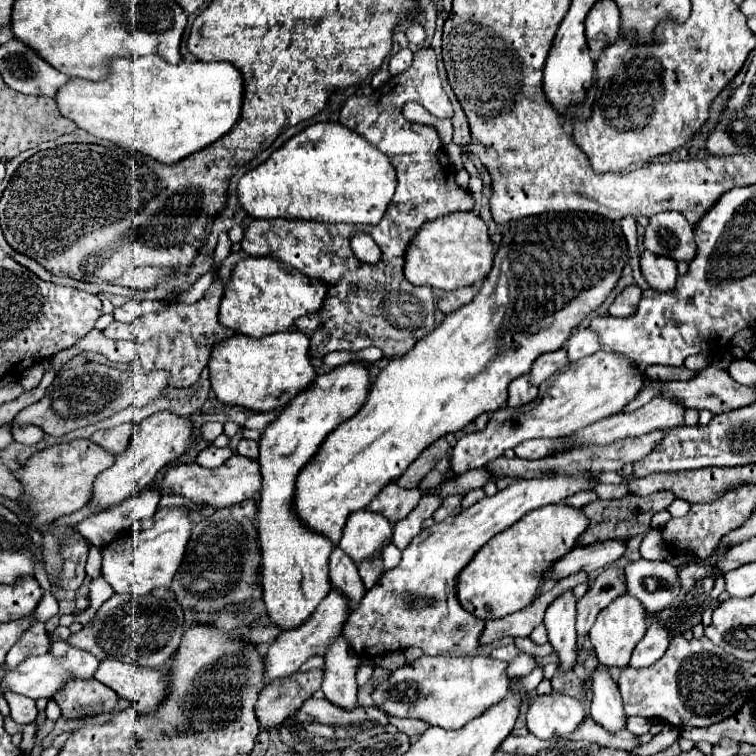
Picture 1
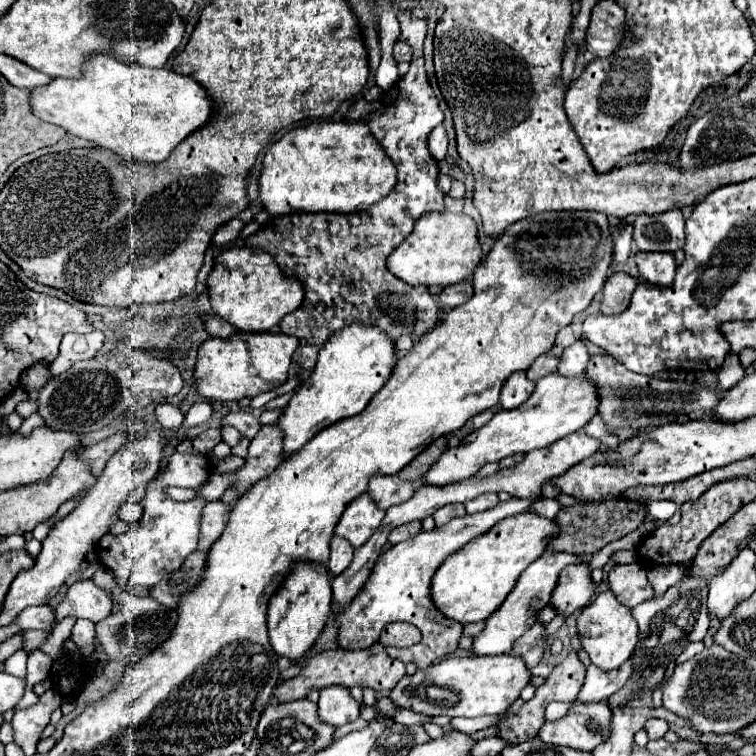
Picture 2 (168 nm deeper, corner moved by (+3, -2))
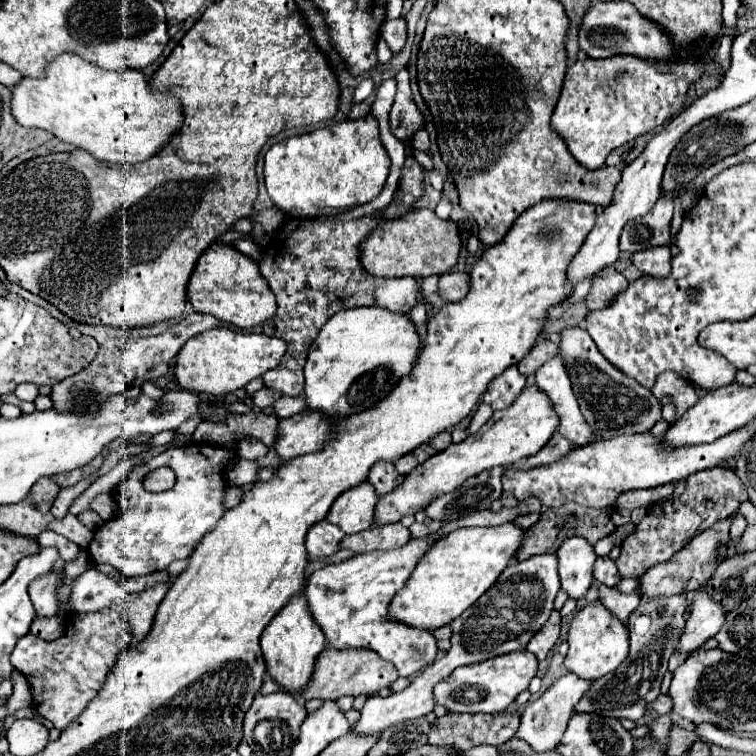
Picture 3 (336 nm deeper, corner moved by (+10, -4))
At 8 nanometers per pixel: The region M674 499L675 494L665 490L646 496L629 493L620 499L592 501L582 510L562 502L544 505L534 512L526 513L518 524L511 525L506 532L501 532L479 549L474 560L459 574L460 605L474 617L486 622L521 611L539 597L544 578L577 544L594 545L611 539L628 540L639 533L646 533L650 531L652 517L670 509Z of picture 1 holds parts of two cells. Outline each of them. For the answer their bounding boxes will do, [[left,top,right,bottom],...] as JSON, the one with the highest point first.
[[579,491,675,545],[458,502,589,621]]

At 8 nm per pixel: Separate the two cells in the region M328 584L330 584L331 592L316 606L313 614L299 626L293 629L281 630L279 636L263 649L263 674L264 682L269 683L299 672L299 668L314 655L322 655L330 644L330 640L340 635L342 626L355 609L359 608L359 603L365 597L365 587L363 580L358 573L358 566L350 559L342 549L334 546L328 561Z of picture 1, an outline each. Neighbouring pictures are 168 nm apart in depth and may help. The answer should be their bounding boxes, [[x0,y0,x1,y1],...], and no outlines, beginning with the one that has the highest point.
[[328,546,366,614],[263,592,348,683]]

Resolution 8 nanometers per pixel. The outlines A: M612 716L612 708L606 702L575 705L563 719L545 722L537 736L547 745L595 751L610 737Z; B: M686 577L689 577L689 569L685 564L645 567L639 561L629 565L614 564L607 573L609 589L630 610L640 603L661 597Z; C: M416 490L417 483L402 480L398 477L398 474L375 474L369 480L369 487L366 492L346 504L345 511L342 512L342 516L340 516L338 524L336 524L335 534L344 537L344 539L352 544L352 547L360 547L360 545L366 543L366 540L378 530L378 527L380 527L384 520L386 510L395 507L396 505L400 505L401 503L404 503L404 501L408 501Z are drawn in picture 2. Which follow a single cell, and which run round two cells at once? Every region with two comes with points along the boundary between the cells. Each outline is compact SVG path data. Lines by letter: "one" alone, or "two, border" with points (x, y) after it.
A: one
B: two, border (646, 567), (646, 578), (651, 587), (653, 597)
C: two, border (367, 489), (371, 498), (385, 510)

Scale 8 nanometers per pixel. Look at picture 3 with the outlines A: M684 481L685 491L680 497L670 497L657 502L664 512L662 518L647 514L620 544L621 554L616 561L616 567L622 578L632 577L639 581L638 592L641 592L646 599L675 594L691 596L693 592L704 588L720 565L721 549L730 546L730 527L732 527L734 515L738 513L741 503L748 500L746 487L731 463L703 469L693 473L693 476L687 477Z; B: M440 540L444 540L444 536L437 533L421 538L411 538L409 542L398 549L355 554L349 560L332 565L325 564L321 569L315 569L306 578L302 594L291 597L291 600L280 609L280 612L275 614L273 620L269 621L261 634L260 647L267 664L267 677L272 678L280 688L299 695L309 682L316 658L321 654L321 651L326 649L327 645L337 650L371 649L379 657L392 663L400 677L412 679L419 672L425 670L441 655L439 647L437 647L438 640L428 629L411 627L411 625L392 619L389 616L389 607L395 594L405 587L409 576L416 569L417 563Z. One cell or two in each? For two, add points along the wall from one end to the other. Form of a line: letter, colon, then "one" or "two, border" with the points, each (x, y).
A: two, border (733, 516), (729, 515), (720, 519), (699, 532), (667, 560), (651, 566), (638, 580)
B: two, border (301, 594), (305, 597), (305, 601), (308, 604), (309, 615), (321, 629), (327, 644)

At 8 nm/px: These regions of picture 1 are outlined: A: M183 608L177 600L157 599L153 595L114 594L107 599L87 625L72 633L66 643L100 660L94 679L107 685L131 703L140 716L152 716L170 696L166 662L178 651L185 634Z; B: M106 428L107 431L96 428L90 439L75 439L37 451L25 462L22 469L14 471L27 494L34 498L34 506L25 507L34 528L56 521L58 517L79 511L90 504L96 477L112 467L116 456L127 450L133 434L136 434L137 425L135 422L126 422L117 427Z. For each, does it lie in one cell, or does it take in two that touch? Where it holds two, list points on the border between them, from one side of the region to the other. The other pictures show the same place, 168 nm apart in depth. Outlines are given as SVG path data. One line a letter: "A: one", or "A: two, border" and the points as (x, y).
A: two, border (100, 660), (111, 658), (140, 666), (164, 667)
B: two, border (89, 440), (94, 441), (116, 455)

